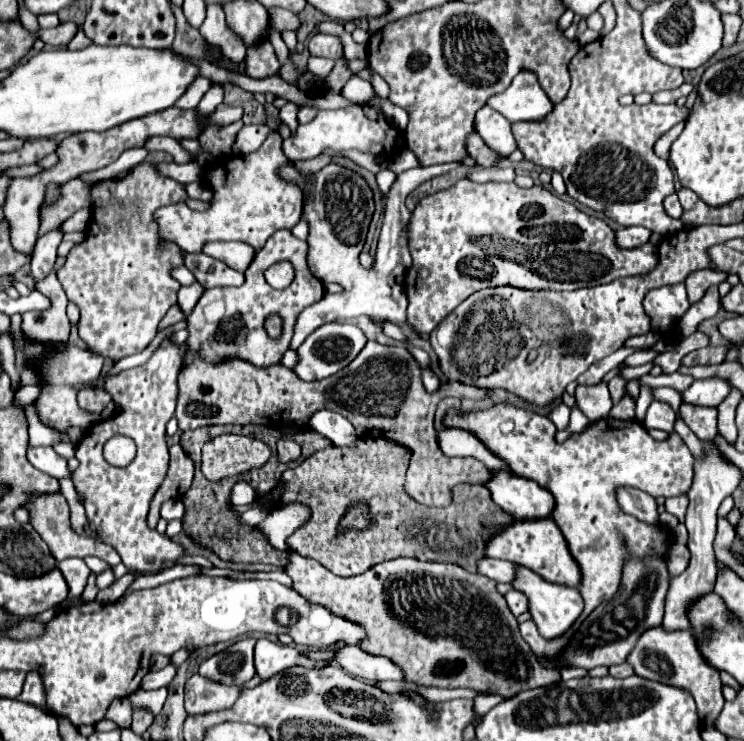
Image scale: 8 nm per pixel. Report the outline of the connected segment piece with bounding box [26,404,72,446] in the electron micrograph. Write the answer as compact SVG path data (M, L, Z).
M32 404L26 408L26 420L28 420L28 428L30 428L30 444L34 446L54 446L58 442L72 442L68 438L66 432L54 432L52 428L46 428L38 416L36 416L36 410L32 408Z

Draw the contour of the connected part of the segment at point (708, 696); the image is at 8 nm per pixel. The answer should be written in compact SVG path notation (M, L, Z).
M662 626L650 628L648 632L644 632L640 636L640 640L636 642L636 648L632 648L632 652L628 654L626 662L642 678L664 682L664 684L672 684L672 686L688 690L694 696L694 700L696 700L698 714L700 714L700 720L704 724L714 724L714 720L718 718L720 708L724 706L720 674L712 666L706 664L706 660L702 658L700 650L694 644L694 638L692 638L692 634L688 630L666 632Z

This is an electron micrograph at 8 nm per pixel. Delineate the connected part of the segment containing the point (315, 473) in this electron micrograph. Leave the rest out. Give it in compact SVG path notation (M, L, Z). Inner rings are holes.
M358 438L352 448L328 446L292 468L292 472L284 472L280 478L284 492L278 502L302 502L312 510L310 522L300 526L286 540L288 548L304 558L320 562L336 576L356 576L370 566L400 556L452 562L468 572L476 572L476 562L484 556L486 540L490 534L510 524L512 516L496 506L490 492L480 484L458 484L452 488L450 510L418 504L404 490L408 460L408 448L396 442L384 438ZM350 504L368 506L372 524L364 530L346 528L340 534L340 518L344 518Z

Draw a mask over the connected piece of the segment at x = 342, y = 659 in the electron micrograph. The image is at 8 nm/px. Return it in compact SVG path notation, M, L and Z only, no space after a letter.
M342 646L338 650L336 662L350 672L356 678L364 678L368 682L378 682L378 680L404 680L404 672L388 658L382 656L372 656L364 652L362 648L354 646Z

